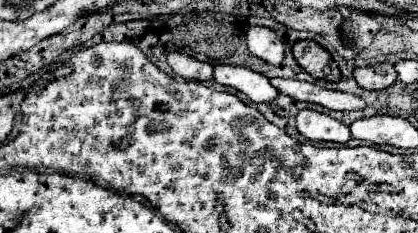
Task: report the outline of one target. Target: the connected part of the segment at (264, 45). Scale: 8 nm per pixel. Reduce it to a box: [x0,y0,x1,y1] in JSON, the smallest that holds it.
[247,27,285,65]

